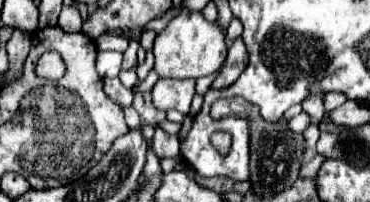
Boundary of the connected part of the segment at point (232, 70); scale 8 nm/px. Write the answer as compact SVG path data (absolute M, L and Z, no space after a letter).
M237 38L237 40L231 44L229 56L227 56L227 60L225 60L219 76L213 80L211 86L213 86L215 90L229 88L229 86L241 76L241 72L245 70L247 58L249 58L249 52L247 52L247 48L245 48L245 42L243 42L241 38Z

